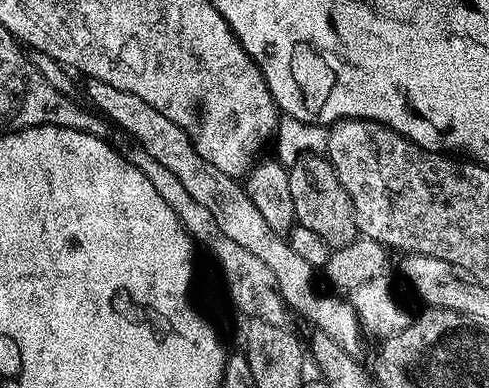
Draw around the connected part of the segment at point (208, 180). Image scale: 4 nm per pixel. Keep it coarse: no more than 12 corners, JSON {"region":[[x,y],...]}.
{"region":[[105,81],[88,101],[165,165],[225,237],[272,270],[283,303],[345,353],[365,332],[346,298],[272,232],[240,182],[164,111]]}

